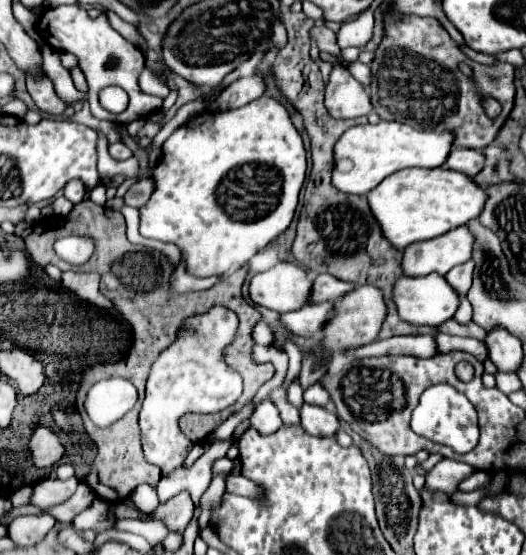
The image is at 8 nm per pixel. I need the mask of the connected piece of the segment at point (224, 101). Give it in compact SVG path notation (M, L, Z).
M253 75L253 77L241 77L233 81L229 87L223 89L219 99L209 107L211 111L227 111L235 107L243 107L255 99L259 99L265 93L265 77Z

